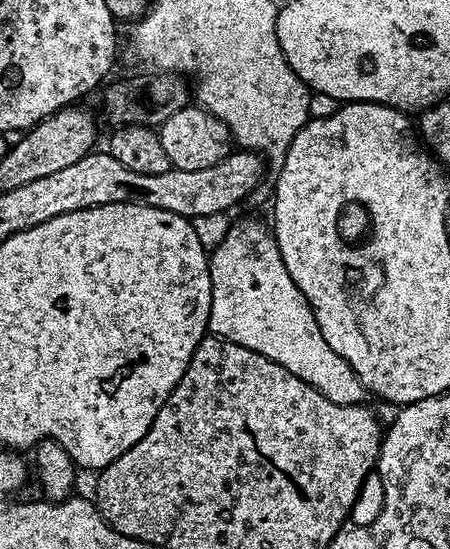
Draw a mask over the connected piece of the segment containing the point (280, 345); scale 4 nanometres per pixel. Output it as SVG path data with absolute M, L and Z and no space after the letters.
M252 218L238 221L211 251L209 268L212 292L208 327L213 335L278 362L332 402L350 405L365 401L361 380L326 342L313 308L290 277L269 227Z

